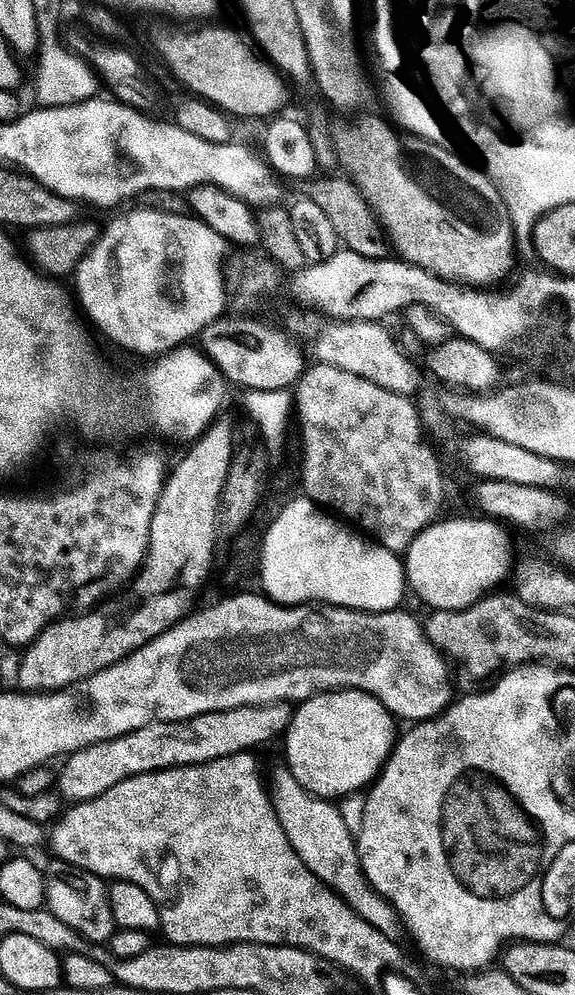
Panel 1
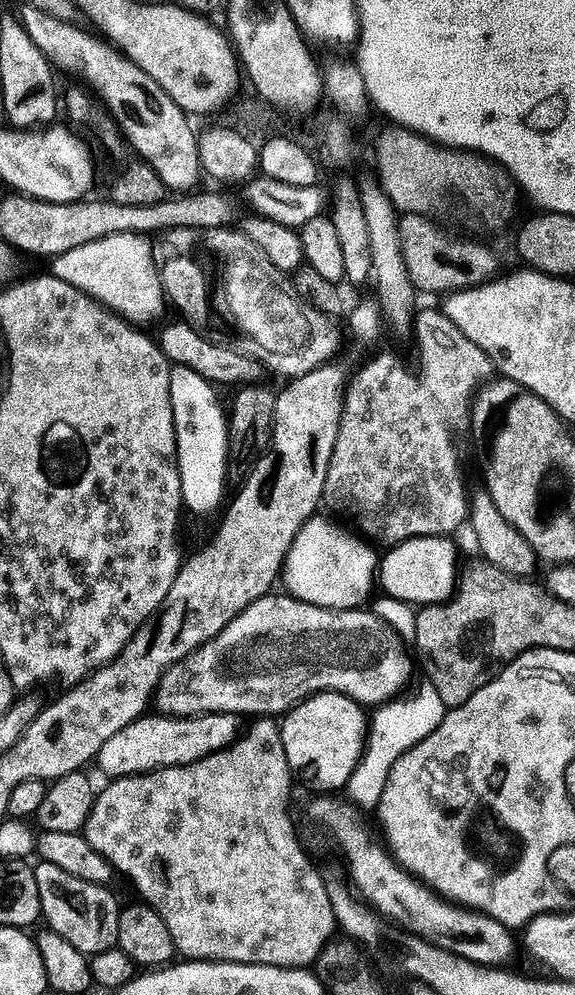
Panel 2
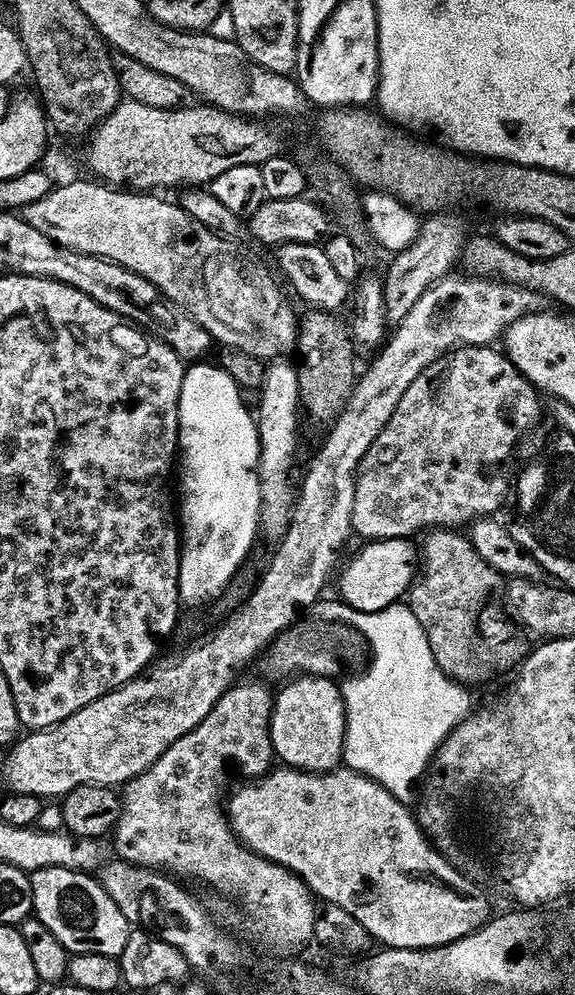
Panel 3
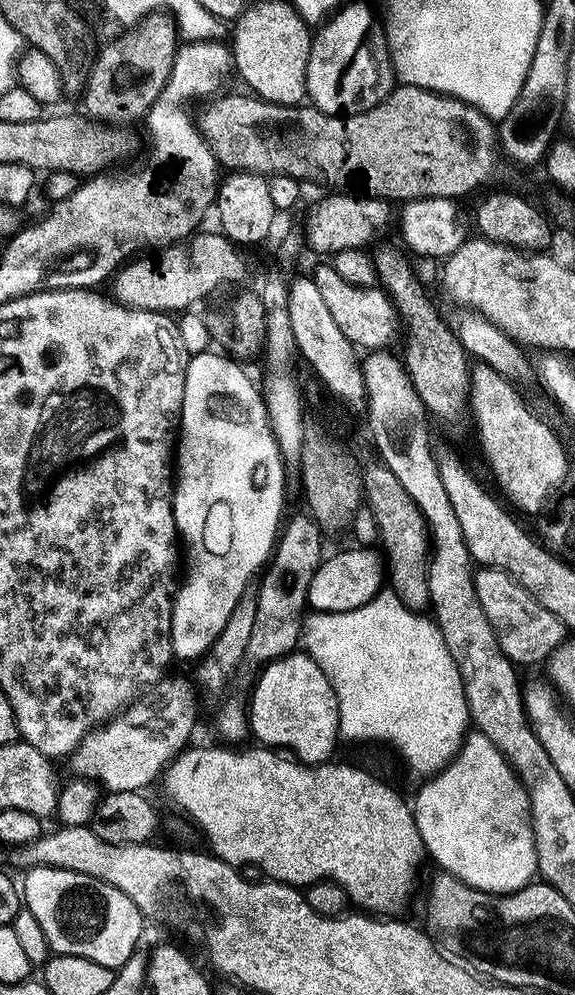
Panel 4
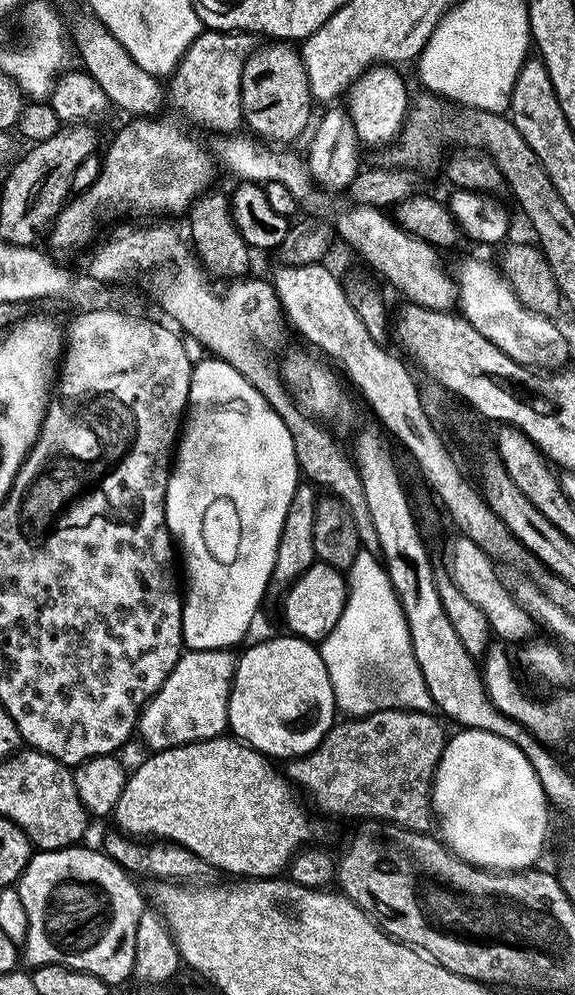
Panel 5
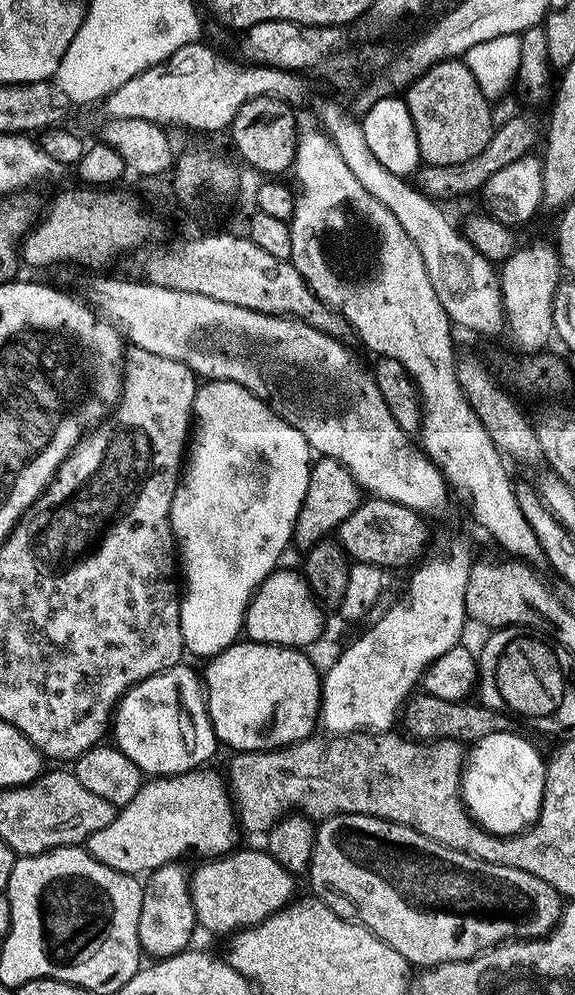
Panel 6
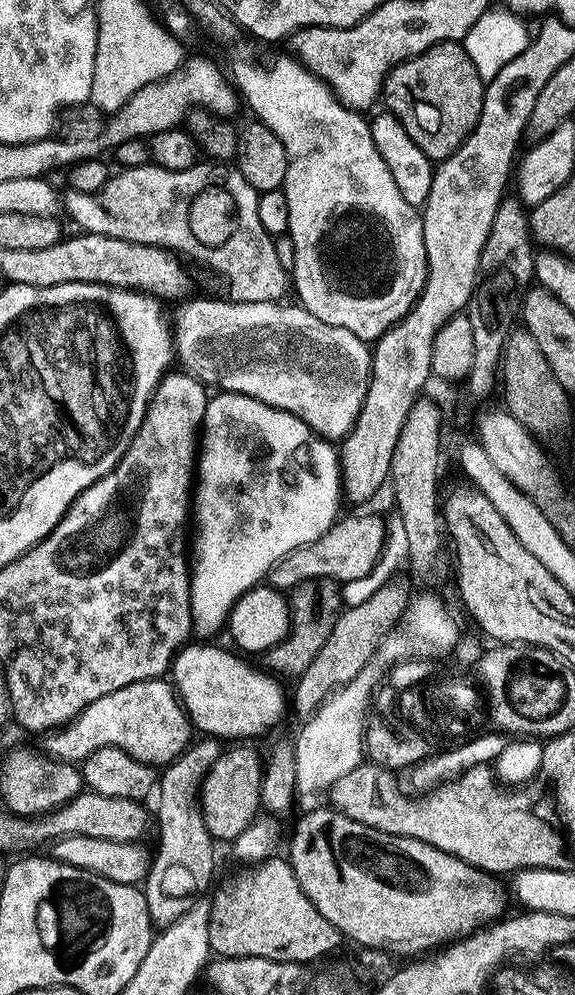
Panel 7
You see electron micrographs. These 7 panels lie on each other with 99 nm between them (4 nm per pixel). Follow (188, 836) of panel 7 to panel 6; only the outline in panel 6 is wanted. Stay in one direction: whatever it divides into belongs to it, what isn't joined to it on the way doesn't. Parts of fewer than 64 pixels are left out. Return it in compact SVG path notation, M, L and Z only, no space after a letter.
M183 863L168 864L159 868L147 877L144 884L144 901L142 902L142 922L138 922L138 938L145 957L153 956L153 961L159 962L180 956L193 947L192 935L198 932L198 921L194 898L192 897L192 886L190 883L189 869L184 869Z

